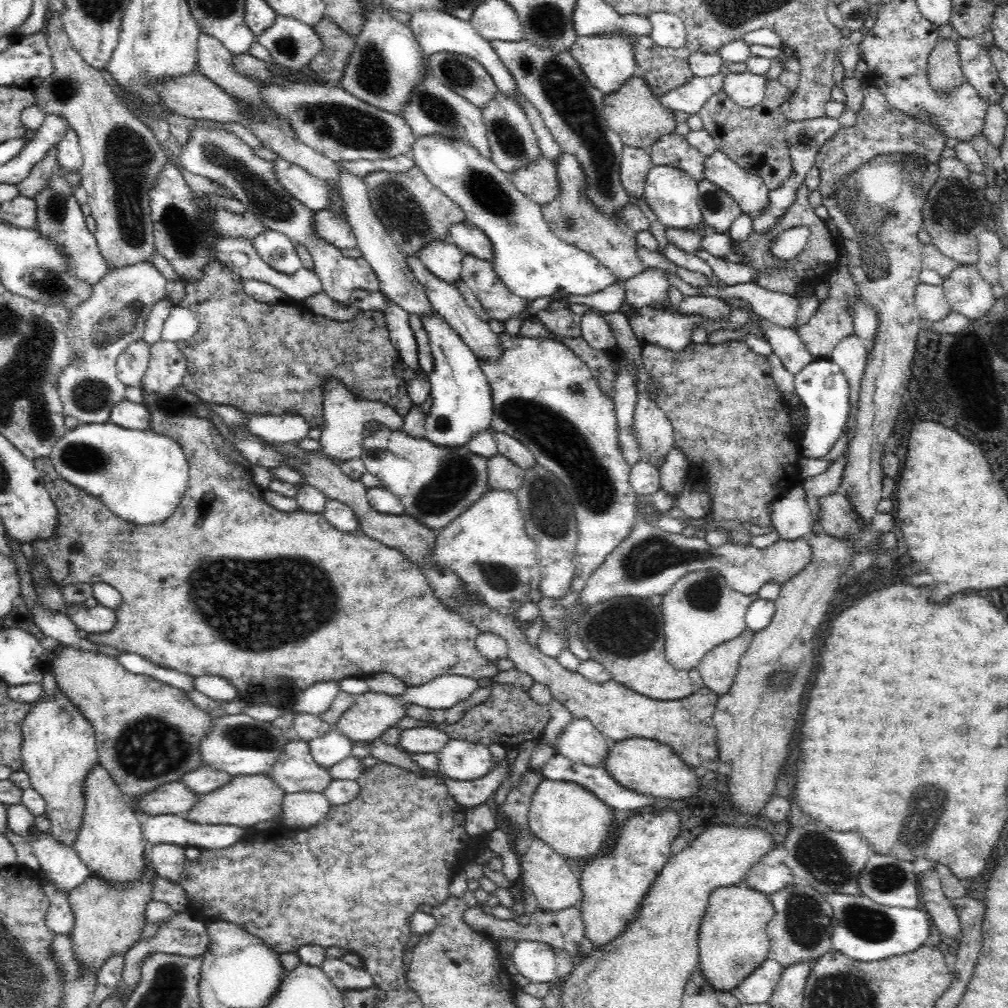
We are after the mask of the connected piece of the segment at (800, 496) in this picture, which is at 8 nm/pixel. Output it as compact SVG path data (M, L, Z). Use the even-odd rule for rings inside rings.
M798 484L773 501L771 526L780 534L781 540L794 541L817 529L816 517L812 515L806 497L802 485Z

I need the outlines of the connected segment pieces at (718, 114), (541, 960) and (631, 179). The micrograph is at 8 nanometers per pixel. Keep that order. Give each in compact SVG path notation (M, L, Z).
M778 79L769 80L764 100L753 108L736 105L728 94L720 90L708 98L697 113L704 120L703 128L713 136L716 148L726 152L738 167L744 168L748 173L756 173L770 191L780 187L791 174L790 155L785 139L785 124L788 120L781 114L782 104L791 98L791 94Z
M530 940L518 941L511 957L520 974L532 983L550 983L556 976L556 955L546 943Z
M622 146L619 180L631 196L643 196L646 176L653 168L649 151L645 148Z

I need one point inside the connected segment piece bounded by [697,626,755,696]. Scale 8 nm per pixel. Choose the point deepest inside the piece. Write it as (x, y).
(718, 668)

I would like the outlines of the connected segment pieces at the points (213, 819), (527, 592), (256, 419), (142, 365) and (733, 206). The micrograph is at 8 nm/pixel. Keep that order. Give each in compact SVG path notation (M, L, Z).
M267 774L232 777L227 785L220 790L202 795L197 805L182 815L198 824L229 824L237 827L251 826L253 828L256 823L274 821L276 818L280 818L286 791Z
M490 490L477 500L464 514L460 514L452 524L438 532L436 550L432 554L435 564L449 568L456 573L466 586L472 586L478 592L483 603L499 612L512 616L520 606L531 600L531 593L539 589L541 582L540 567L536 560L535 543L525 532L525 521L520 511L517 496L508 491Z
M255 414L247 422L249 432L269 444L298 442L308 437L310 426L299 414Z
M142 338L128 344L116 356L115 371L117 377L126 386L140 386L142 377L149 365L150 349L151 344Z
M708 180L697 182L698 206L702 218L716 233L727 233L734 219L742 214L740 205L724 189Z

